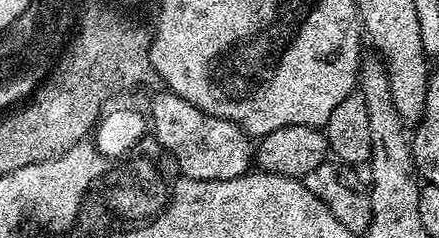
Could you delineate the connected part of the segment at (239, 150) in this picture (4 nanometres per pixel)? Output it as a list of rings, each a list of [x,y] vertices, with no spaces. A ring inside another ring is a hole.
[[[162,90],[151,100],[149,124],[165,151],[171,152],[182,175],[194,180],[228,180],[243,176],[253,164],[253,140],[242,128],[220,116],[211,116],[185,102],[177,93]]]

